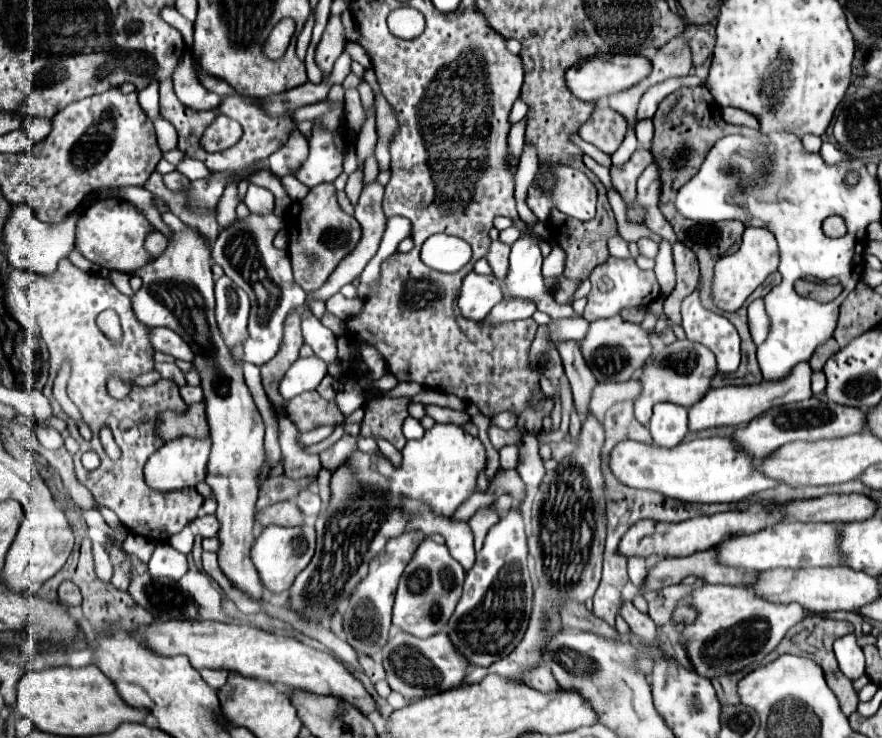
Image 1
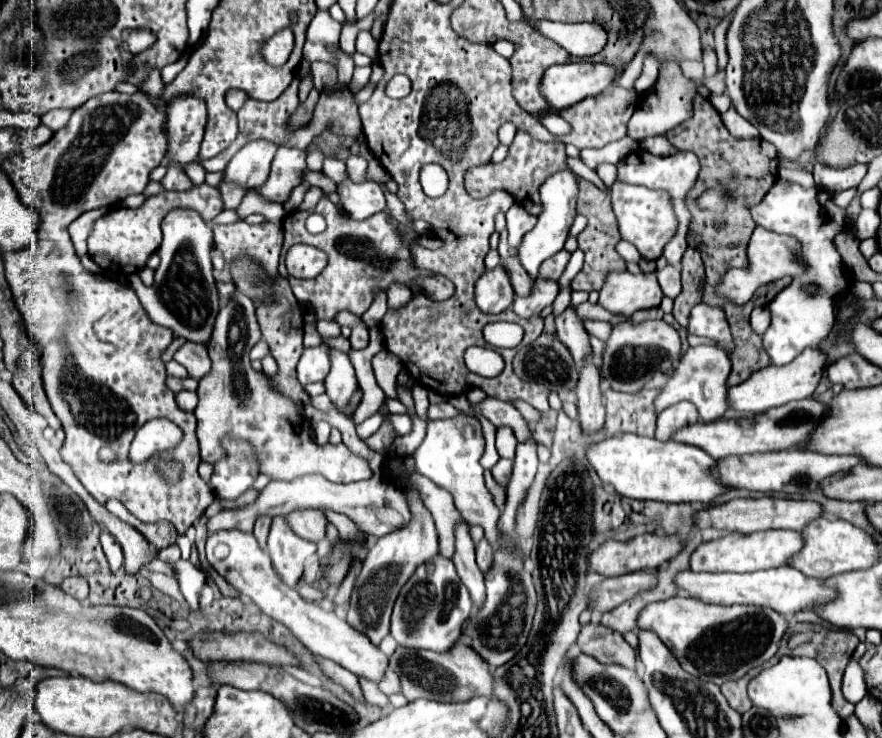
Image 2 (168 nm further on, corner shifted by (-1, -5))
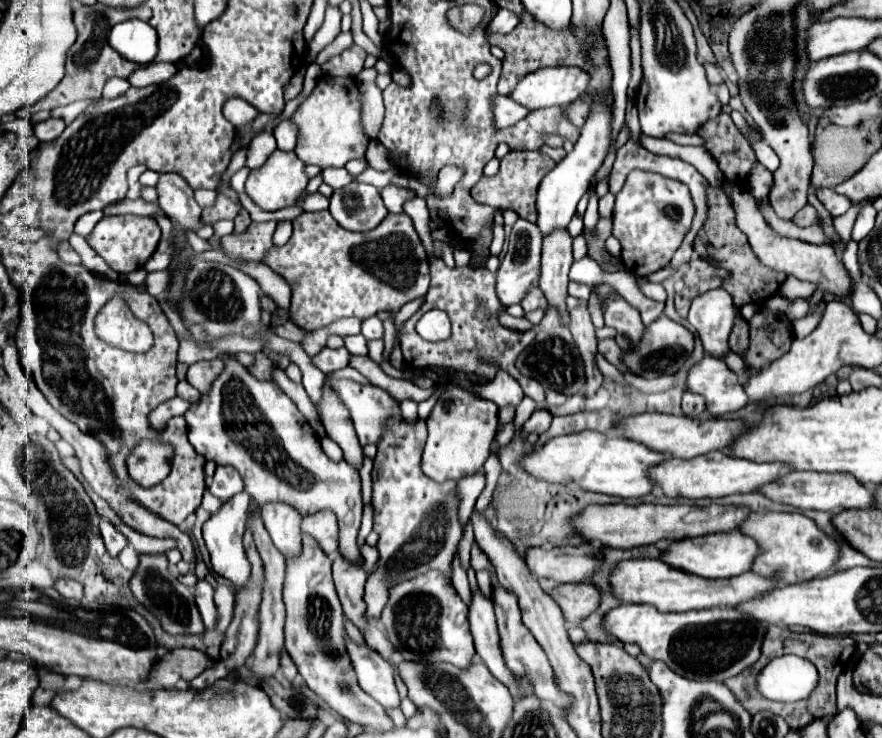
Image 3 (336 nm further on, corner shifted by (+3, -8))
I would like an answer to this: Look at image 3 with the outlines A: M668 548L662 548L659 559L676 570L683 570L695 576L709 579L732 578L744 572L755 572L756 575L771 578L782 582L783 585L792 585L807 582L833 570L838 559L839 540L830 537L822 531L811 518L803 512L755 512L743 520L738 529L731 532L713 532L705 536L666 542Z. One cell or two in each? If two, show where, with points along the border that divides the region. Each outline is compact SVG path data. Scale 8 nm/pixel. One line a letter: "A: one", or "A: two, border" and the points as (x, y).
A: two, border (736, 529), (749, 535), (759, 550), (752, 560), (749, 567), (750, 570)

